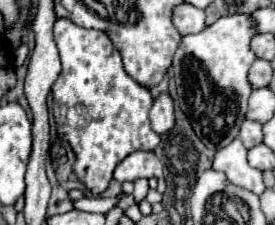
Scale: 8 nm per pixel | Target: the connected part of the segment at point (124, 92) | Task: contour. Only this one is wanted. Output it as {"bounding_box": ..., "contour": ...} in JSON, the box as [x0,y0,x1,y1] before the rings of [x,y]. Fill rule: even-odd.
{"bounding_box":[51,19,159,195],"contour":[[[57,19],[53,37],[61,57],[61,73],[51,87],[57,135],[65,139],[75,153],[73,173],[77,179],[93,195],[101,195],[107,191],[115,167],[129,153],[139,149],[153,151],[157,147],[159,135],[149,123],[153,97],[147,87],[125,73],[121,55],[107,33]]]}

